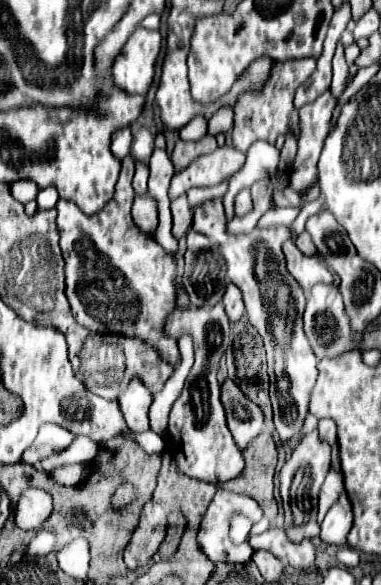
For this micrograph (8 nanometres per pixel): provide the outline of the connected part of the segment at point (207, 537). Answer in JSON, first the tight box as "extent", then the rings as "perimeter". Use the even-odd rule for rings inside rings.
{"extent":[198,487,262,561],"perimeter":[[[218,487],[198,533],[198,545],[212,561],[244,561],[238,551],[240,547],[236,547],[228,537],[230,519],[236,515],[244,515],[252,523],[262,519],[260,507],[256,507],[254,501]]]}

